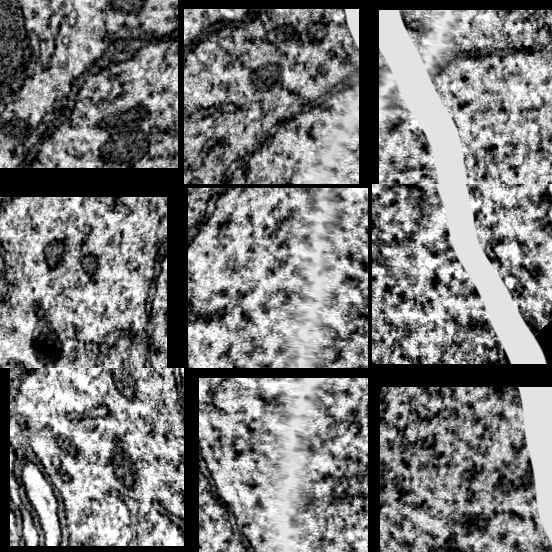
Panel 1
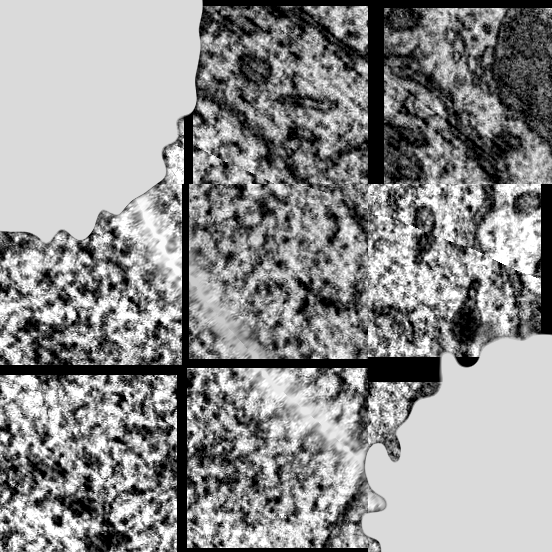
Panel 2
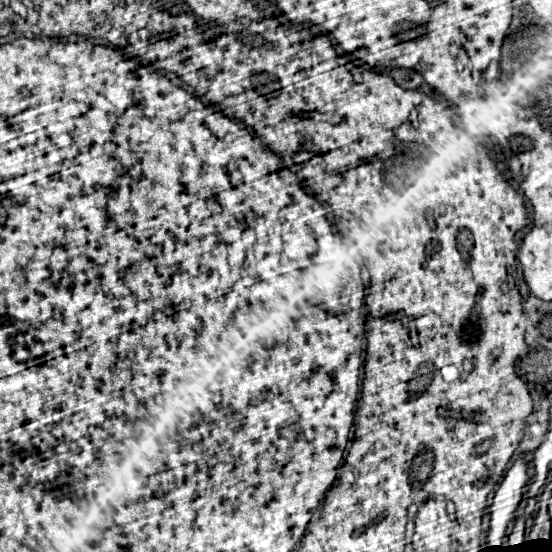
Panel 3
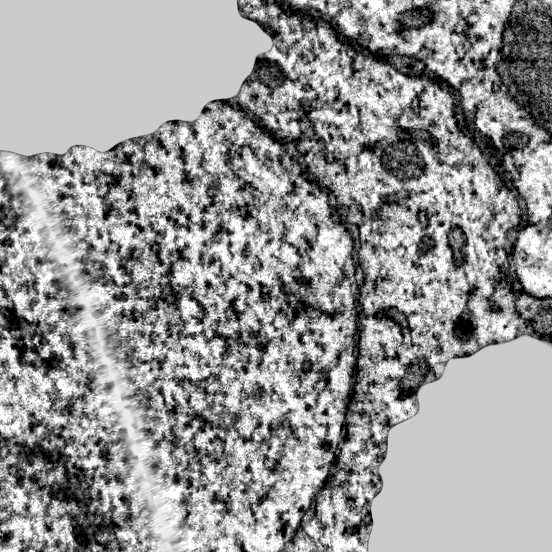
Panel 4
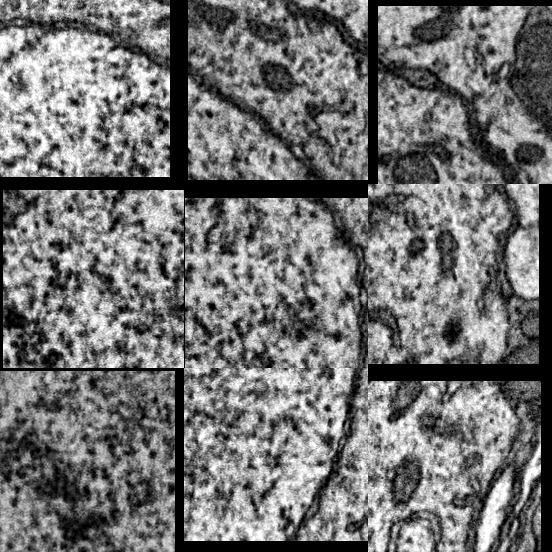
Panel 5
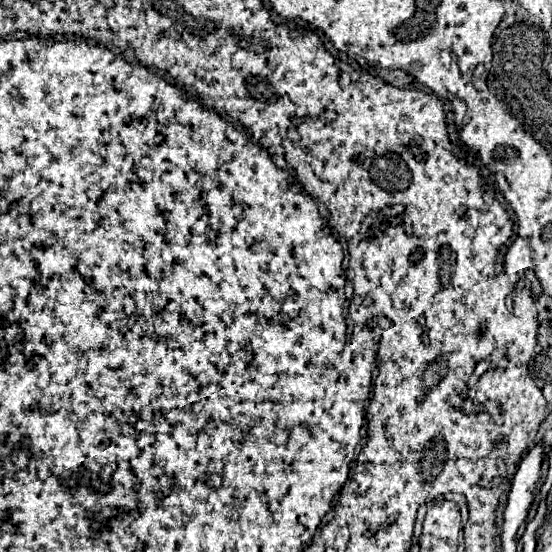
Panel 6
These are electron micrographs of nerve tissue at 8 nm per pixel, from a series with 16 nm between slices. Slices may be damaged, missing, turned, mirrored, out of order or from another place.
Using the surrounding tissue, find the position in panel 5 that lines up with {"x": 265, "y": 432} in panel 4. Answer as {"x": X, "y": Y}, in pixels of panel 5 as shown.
{"x": 267, "y": 427}

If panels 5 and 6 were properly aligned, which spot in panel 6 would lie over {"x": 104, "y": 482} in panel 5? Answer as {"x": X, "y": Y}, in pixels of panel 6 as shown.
{"x": 128, "y": 474}

